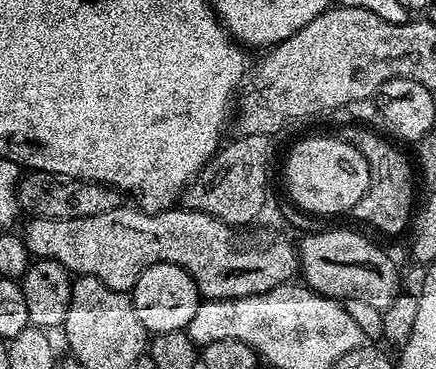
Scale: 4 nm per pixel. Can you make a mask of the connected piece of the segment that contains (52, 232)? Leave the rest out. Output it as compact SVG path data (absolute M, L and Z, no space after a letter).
M123 204L96 216L80 216L68 220L31 217L26 230L24 229L26 247L35 259L56 260L64 264L64 268L69 270L71 275L98 278L108 284L108 288L123 292L133 291L136 280L140 280L142 273L152 268L152 264L176 264L184 268L188 276L192 276L199 295L206 300L263 294L277 286L293 283L299 273L295 243L290 243L286 238L277 238L274 234L262 234L254 239L245 238L242 235L245 233L229 226L227 222L221 222L216 216L208 216L195 210L164 208L158 214L149 214L141 208L129 205Z

